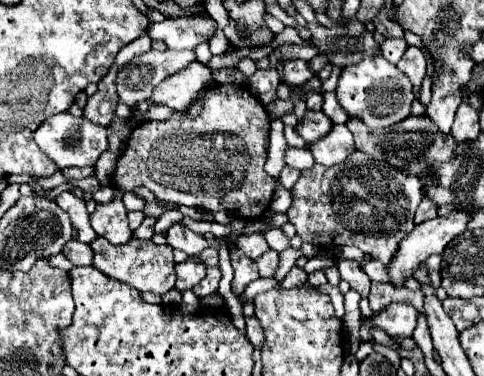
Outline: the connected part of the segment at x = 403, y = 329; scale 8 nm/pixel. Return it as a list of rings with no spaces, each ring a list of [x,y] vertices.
[[[391,303],[385,311],[371,317],[369,323],[367,323],[367,319],[359,321],[359,337],[361,337],[361,341],[371,341],[371,329],[373,327],[383,329],[389,337],[411,337],[415,331],[415,325],[417,325],[417,309],[415,307],[411,307],[407,303]]]

